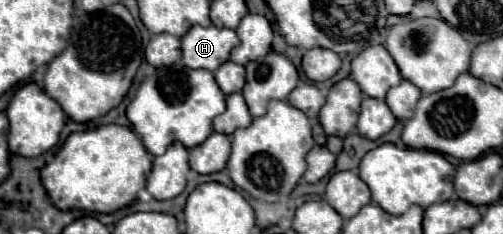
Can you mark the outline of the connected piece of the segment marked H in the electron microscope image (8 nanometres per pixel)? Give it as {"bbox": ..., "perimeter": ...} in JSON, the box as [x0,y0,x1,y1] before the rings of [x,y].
{"bbox":[182,25,240,73],"perimeter":[[[194,25],[182,37],[182,61],[190,69],[208,69],[214,73],[224,61],[230,59],[230,51],[238,43],[240,39],[232,29]]]}

